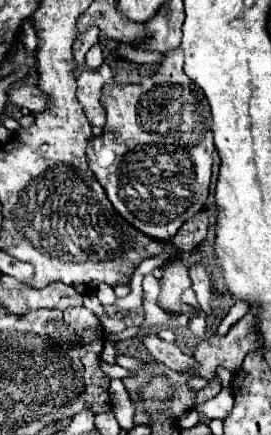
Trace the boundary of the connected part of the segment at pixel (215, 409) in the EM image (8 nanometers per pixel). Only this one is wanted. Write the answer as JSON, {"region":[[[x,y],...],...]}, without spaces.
{"region":[[[221,389],[221,393],[201,405],[197,405],[195,409],[205,417],[205,419],[225,419],[231,409],[233,409],[233,403],[235,403],[235,397],[233,397],[233,391],[231,389]]]}

